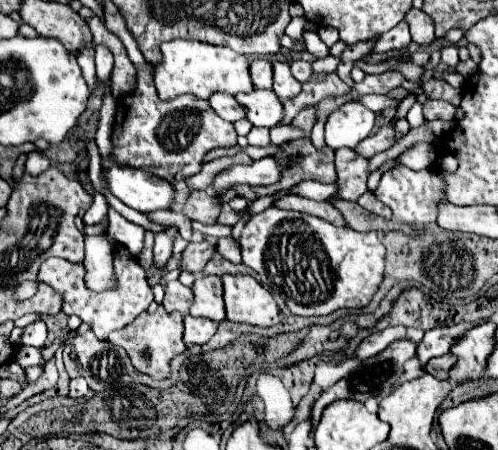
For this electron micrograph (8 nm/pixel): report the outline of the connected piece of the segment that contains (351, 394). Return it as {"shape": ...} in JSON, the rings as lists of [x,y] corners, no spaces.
{"shape":[[[396,340],[396,342],[392,342],[386,350],[382,350],[380,354],[376,354],[376,356],[368,358],[368,360],[362,360],[356,370],[352,370],[346,378],[342,378],[340,382],[336,382],[328,392],[324,392],[324,394],[316,400],[316,404],[314,404],[314,408],[312,408],[312,426],[316,428],[318,418],[322,416],[322,410],[324,410],[330,402],[334,402],[334,400],[340,400],[340,398],[354,398],[354,400],[364,402],[364,400],[368,400],[370,396],[378,396],[380,392],[390,392],[390,390],[398,384],[400,376],[404,374],[404,364],[416,354],[416,346],[418,346],[418,344],[416,344],[414,340]]]}

